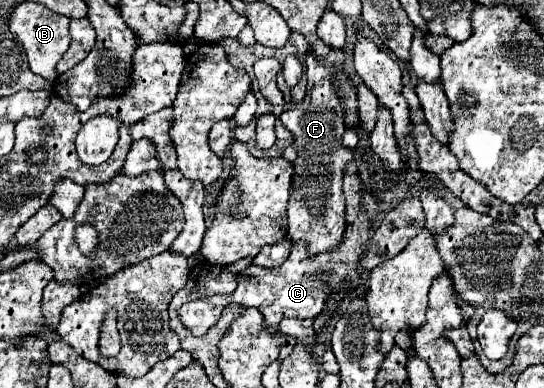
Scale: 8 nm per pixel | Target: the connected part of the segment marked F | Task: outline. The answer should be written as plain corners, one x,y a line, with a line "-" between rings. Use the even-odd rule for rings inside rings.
330,50
328,56
318,58
314,52
306,54
306,78
308,90
302,102
280,116
282,124
294,136
294,148
298,158
294,162
294,178
288,200
288,236
292,242
304,240
308,254
316,256
332,252
340,246
346,230
346,206
342,196
342,176
346,166
354,160
354,150
342,146
342,134
346,130
342,98
334,90
332,78
346,60
344,50

